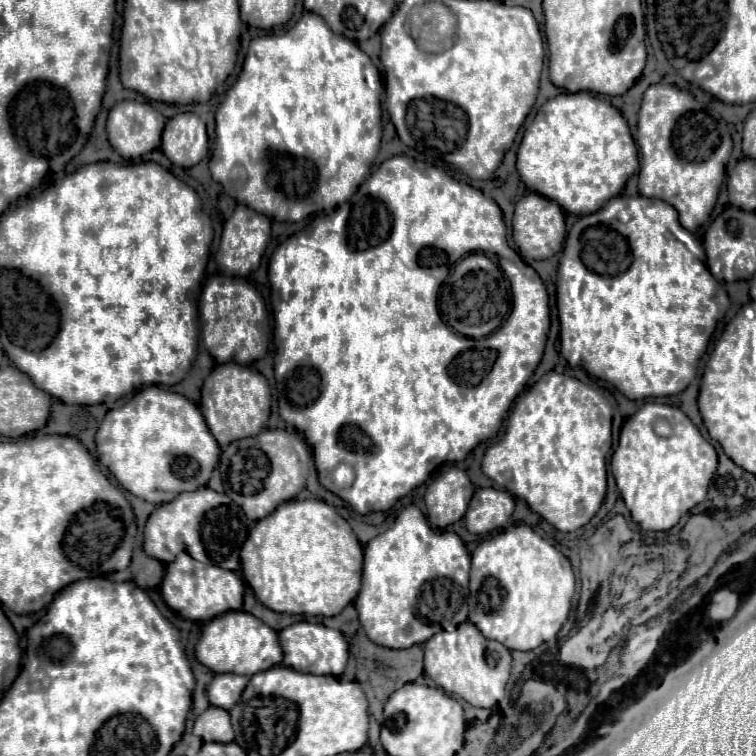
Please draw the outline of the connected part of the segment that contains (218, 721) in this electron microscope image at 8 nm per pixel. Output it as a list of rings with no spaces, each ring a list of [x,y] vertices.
[[[209,707],[203,711],[193,727],[193,733],[203,741],[217,741],[217,743],[231,743],[233,741],[233,727],[229,721],[229,713],[221,707]]]

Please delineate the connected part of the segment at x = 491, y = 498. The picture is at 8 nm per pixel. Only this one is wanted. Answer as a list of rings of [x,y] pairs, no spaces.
[[[477,489],[469,509],[465,513],[465,525],[469,533],[487,535],[507,523],[515,507],[515,499],[509,491],[501,489]]]

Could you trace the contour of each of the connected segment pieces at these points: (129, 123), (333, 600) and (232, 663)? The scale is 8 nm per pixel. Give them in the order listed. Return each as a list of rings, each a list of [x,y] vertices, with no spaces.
[[[121,101],[109,111],[109,119],[107,119],[109,143],[123,157],[129,157],[129,159],[141,157],[141,155],[153,151],[155,147],[159,147],[159,139],[161,139],[165,121],[167,121],[167,117],[163,117],[149,101],[147,103]]]
[[[303,499],[303,501],[287,501],[279,505],[271,515],[257,521],[251,529],[247,543],[243,543],[241,551],[241,567],[243,577],[255,591],[257,599],[277,611],[289,615],[321,615],[331,617],[341,613],[359,593],[363,565],[363,547],[351,531],[349,523],[325,501],[321,499]]]
[[[227,611],[207,623],[195,647],[195,655],[213,673],[237,673],[247,677],[259,671],[267,671],[283,661],[277,631],[247,611]]]

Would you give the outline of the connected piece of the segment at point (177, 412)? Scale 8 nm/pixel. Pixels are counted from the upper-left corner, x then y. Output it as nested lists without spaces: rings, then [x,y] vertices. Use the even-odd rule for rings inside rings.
[[[157,385],[141,388],[129,403],[111,409],[97,429],[95,443],[99,463],[135,497],[155,505],[167,503],[183,491],[205,487],[221,453],[197,405]]]

